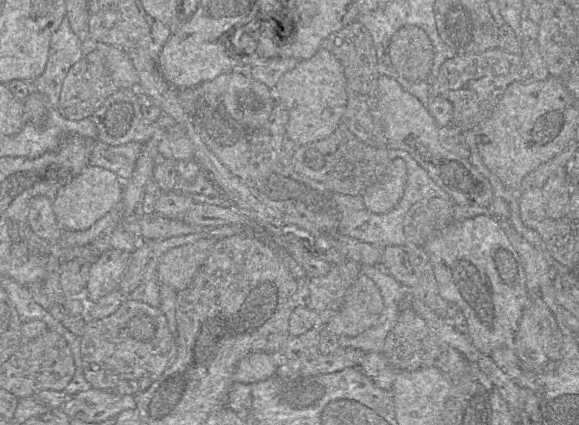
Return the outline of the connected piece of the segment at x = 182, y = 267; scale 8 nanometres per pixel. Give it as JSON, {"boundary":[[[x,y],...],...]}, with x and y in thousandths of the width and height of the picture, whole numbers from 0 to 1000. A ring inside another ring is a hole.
{"boundary":[[[359,558],[292,586],[273,624],[271,647],[276,666],[297,675],[306,687],[321,680],[375,567]]]}

